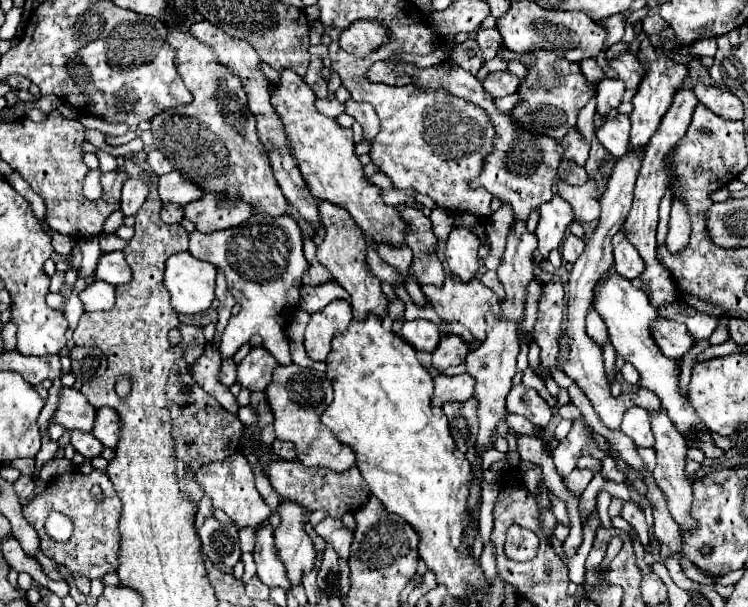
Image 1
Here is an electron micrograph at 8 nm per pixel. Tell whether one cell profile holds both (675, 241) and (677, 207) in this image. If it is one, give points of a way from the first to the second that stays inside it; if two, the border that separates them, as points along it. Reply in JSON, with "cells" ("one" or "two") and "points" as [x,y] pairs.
{"cells":"one","points":[[675,224]]}

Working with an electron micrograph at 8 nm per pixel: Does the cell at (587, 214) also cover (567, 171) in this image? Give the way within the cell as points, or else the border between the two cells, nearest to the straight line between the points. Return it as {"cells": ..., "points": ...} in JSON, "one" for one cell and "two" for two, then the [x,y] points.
{"cells":"two","points":[[558,180],[564,181],[565,183],[571,185],[581,186],[588,181],[588,178],[590,176]]}

